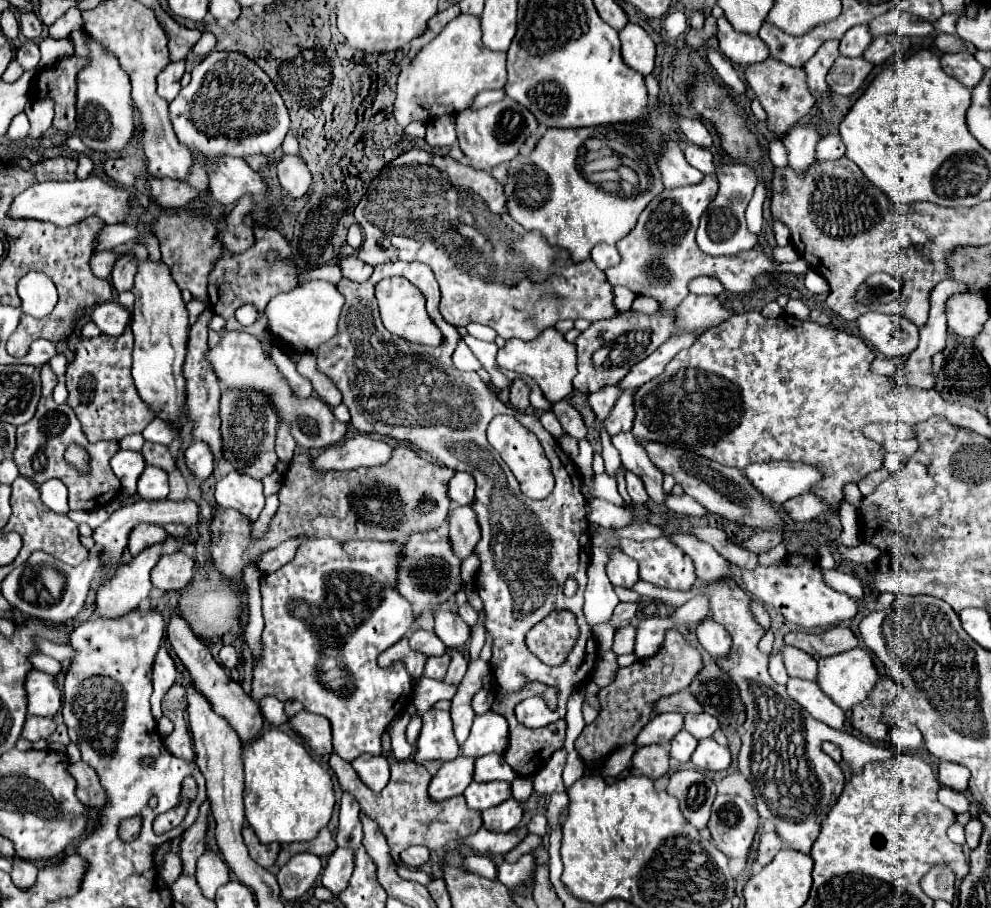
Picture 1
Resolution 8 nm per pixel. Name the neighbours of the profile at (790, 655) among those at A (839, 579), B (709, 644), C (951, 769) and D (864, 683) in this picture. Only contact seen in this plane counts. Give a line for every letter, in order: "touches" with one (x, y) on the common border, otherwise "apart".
A: apart
B: apart
C: apart
D: touches (817, 670)

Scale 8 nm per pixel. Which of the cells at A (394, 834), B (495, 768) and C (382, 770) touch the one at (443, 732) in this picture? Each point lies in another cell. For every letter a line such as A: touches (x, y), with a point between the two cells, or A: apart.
A: touches (416, 761)
B: apart
C: apart

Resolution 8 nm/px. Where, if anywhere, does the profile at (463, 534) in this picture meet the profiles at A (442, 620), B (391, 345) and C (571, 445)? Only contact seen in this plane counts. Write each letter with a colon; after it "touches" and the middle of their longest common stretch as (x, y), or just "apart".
A: apart
B: touches (479, 525)
C: apart

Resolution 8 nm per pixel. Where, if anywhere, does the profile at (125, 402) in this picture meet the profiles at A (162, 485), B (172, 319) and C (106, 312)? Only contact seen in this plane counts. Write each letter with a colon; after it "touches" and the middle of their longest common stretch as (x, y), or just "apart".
A: apart
B: touches (132, 375)
C: touches (115, 335)

